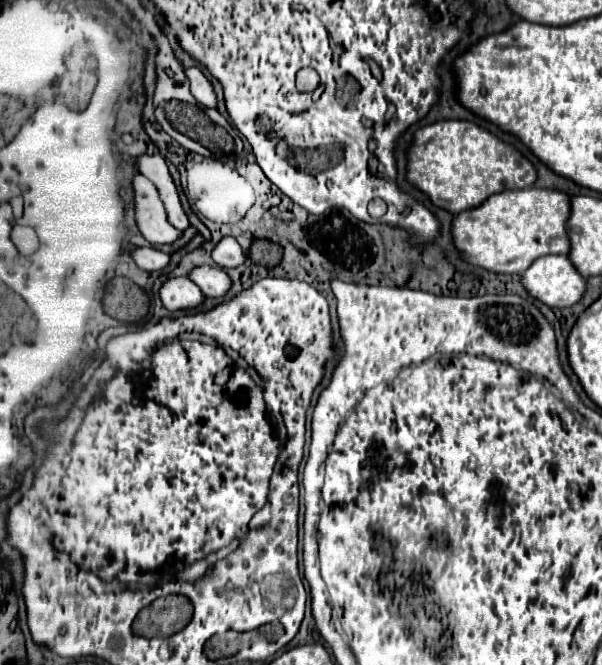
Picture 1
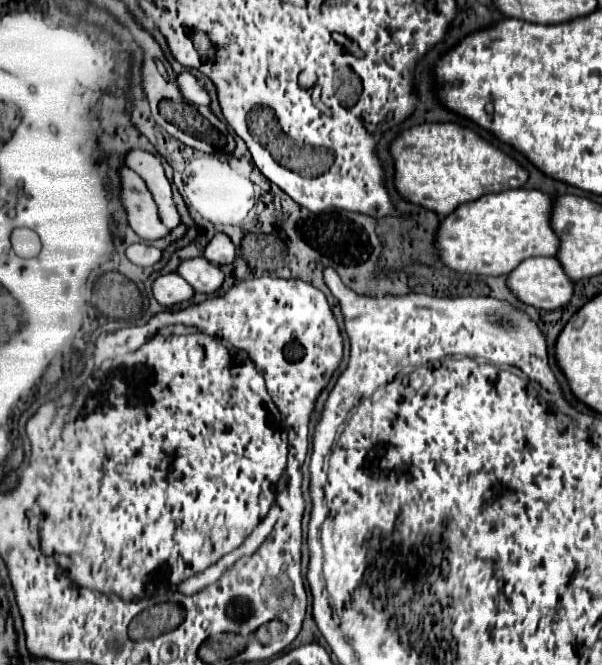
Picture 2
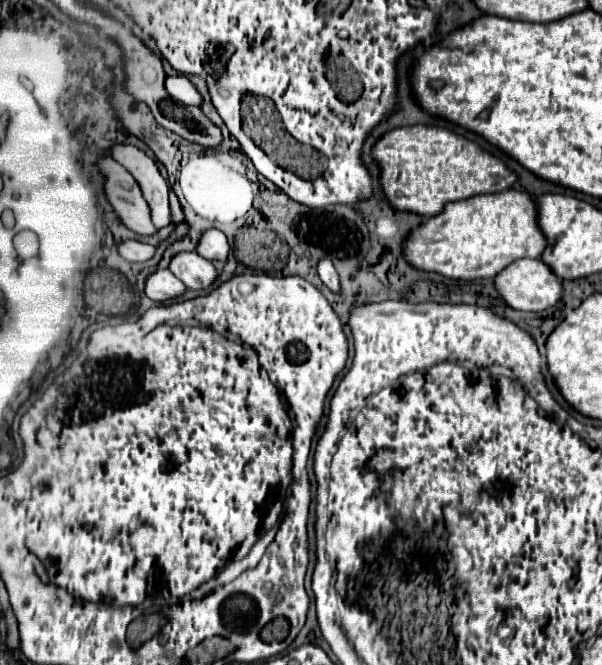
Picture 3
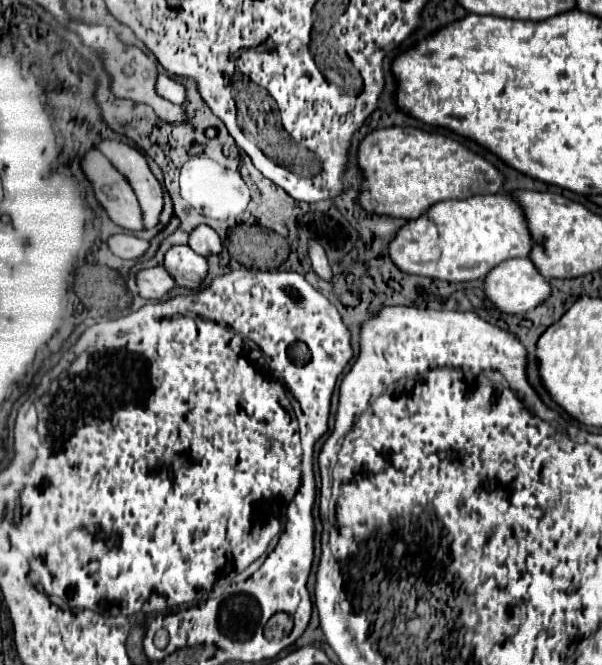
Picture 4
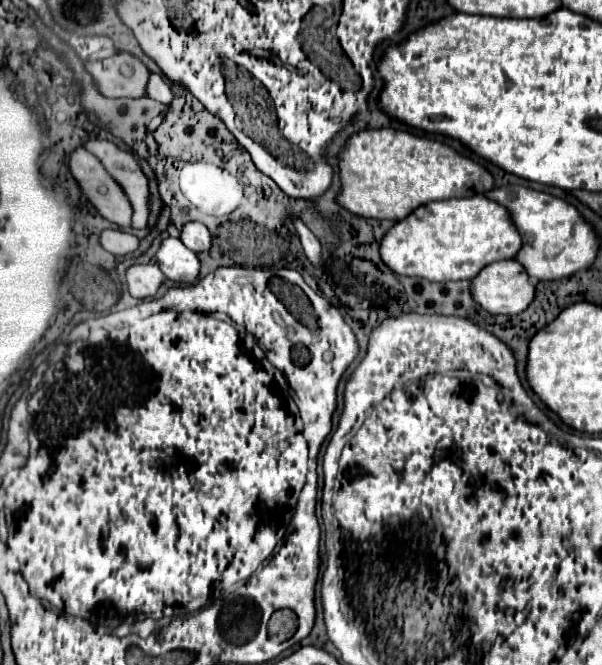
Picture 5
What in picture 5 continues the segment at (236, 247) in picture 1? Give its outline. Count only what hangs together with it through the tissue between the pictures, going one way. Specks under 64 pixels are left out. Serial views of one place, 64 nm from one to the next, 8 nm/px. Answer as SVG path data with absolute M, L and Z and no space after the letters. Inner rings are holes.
M190 222L182 226L182 236L180 240L184 242L184 246L188 246L194 252L208 252L212 248L212 234L204 224L198 222Z

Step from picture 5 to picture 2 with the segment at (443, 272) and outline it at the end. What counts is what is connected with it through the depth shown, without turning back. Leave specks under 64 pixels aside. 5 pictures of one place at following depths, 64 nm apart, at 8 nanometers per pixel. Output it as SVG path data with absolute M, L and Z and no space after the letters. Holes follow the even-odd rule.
M504 190L500 194L486 194L476 202L462 204L448 214L438 232L438 250L446 266L456 272L502 276L512 272L516 264L522 264L532 256L556 256L560 240L552 232L552 204L556 194L540 190Z

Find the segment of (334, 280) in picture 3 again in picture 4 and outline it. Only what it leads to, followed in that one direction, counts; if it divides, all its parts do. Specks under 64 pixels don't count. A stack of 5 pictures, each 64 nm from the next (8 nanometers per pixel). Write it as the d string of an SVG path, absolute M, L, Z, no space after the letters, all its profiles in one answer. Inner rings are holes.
M312 242L310 244L310 258L312 258L312 268L314 272L326 280L326 282L332 282L332 268L330 268L330 262L326 258L326 252L320 248L320 244Z

